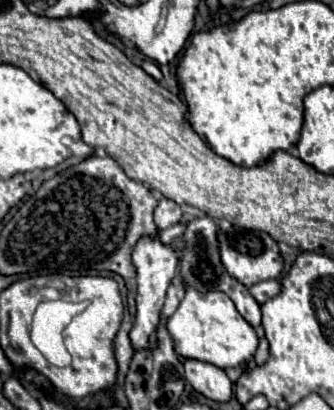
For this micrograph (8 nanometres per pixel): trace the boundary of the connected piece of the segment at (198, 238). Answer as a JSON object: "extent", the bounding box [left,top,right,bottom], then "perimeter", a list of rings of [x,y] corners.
{"extent":[178,217,260,325],"perimeter":[[[202,217],[202,219],[192,219],[184,231],[186,237],[186,245],[180,253],[180,263],[178,263],[178,275],[182,277],[182,281],[200,291],[222,291],[226,293],[236,309],[240,311],[240,315],[250,323],[250,325],[260,325],[260,305],[254,301],[254,297],[250,297],[248,287],[244,287],[240,281],[234,281],[234,277],[230,277],[230,273],[226,273],[226,267],[220,261],[220,253],[218,253],[218,225],[210,219],[210,217]]]}

